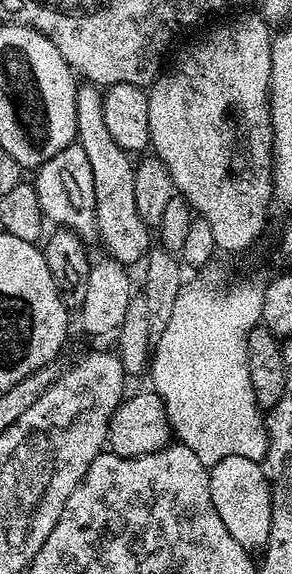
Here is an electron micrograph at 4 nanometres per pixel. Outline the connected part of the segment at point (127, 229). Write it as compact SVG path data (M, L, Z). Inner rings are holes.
M81 83L76 90L76 140L83 156L90 158L90 174L94 174L94 206L96 236L104 243L111 259L125 266L139 265L150 247L150 226L138 218L134 199L134 160L110 138L106 118L102 115L103 91L97 85Z

